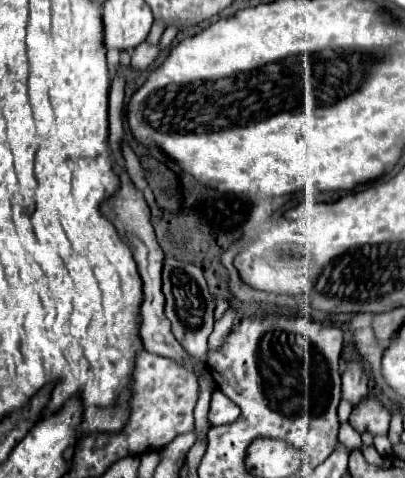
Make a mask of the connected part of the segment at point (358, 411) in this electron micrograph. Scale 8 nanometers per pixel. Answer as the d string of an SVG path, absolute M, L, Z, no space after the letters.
M365 398L359 406L353 408L349 424L359 432L371 432L373 436L381 436L389 432L389 410L377 398Z

